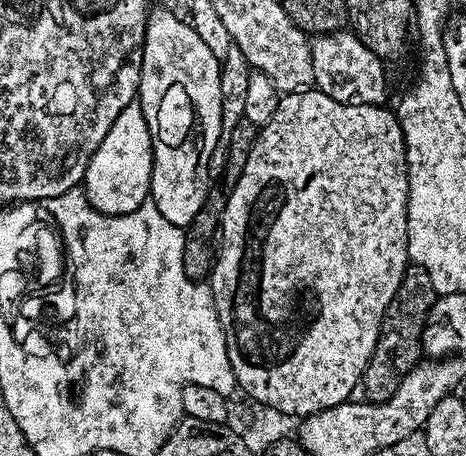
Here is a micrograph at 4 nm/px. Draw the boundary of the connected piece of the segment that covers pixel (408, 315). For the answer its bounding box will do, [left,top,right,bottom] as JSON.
[362,263,438,404]

